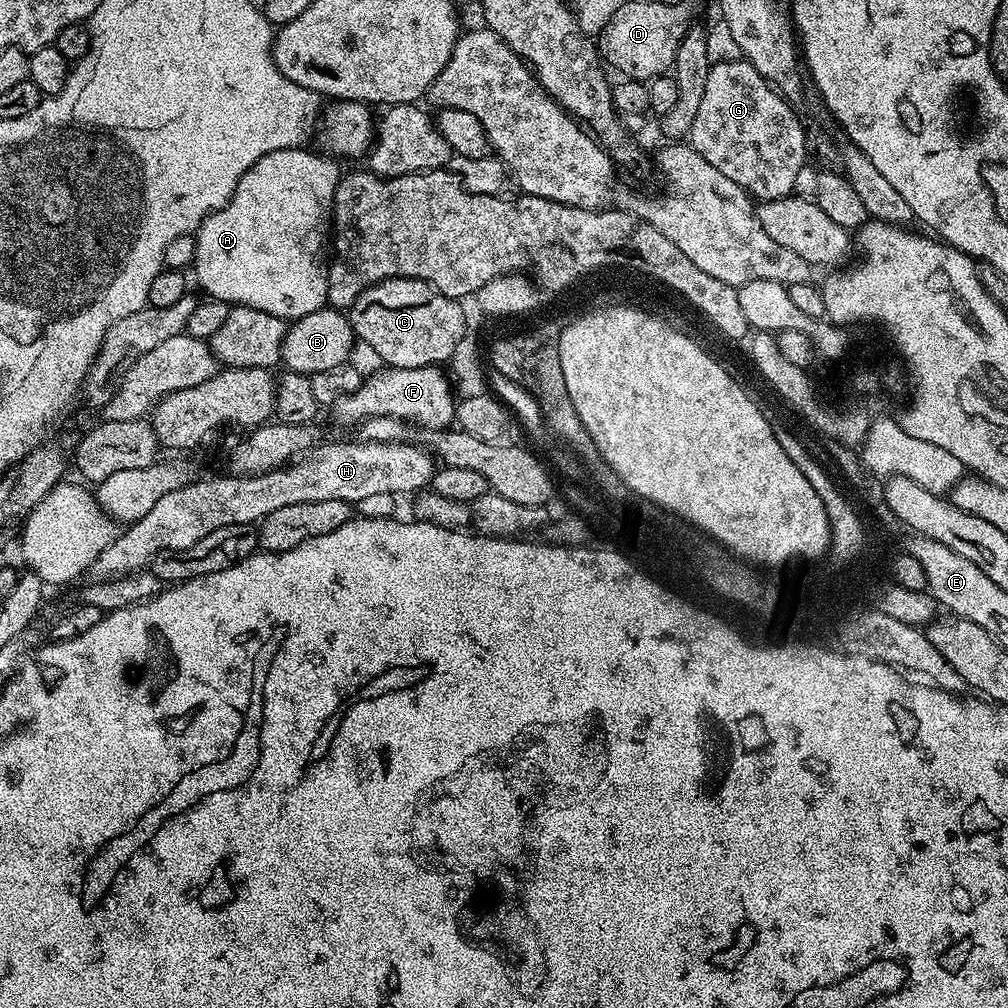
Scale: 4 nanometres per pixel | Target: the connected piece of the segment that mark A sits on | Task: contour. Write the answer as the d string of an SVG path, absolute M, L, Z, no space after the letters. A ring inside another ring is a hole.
M307 147L274 150L238 182L230 202L218 212L210 212L194 235L196 238L196 280L213 300L224 300L229 306L243 306L274 314L286 322L314 314L328 304L328 269L324 239L329 239L332 199L342 175L337 161L325 158Z

